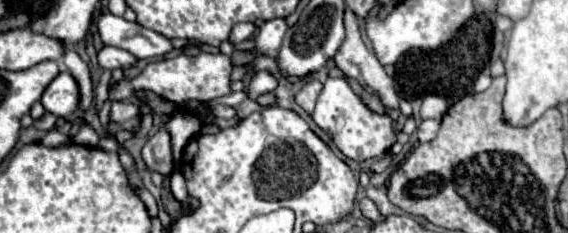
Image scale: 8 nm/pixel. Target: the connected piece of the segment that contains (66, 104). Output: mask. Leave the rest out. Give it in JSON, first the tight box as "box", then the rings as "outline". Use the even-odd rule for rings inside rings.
{"box":[42,67,80,119],"outline":[[[62,67],[60,75],[46,87],[42,95],[42,105],[56,117],[68,119],[74,111],[78,111],[80,91],[76,79]]]}

